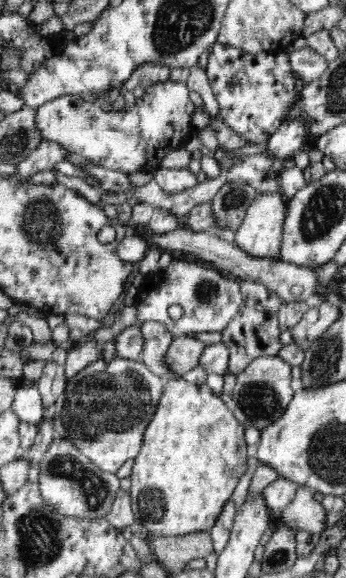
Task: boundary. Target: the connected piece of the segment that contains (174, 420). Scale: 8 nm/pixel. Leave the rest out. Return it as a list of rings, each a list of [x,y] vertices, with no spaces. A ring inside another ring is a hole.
[[[180,377],[177,381],[163,383],[159,392],[161,399],[146,427],[140,453],[135,457],[131,471],[133,514],[153,538],[209,533],[245,473],[250,452],[244,440],[245,427],[236,419],[231,405],[217,397],[205,384],[196,386]]]

